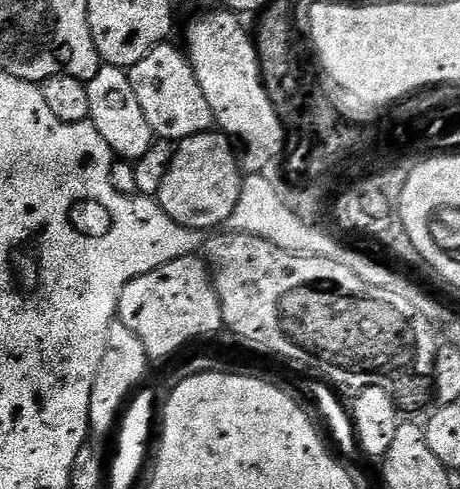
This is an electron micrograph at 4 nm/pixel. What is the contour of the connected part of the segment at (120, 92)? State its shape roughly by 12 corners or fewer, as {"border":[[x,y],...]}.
{"border":[[124,67],[85,83],[88,122],[118,160],[155,136]]}

